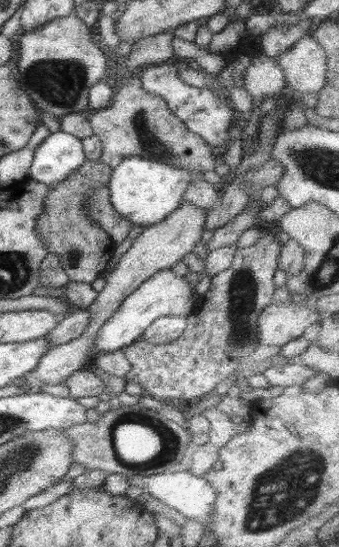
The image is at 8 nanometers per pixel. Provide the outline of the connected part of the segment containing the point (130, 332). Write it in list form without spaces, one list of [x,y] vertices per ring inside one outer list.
[[[171,269],[160,270],[138,289],[124,298],[118,309],[112,313],[110,318],[102,322],[98,328],[94,342],[92,342],[92,354],[112,353],[113,351],[124,348],[141,338],[146,328],[159,317],[165,315],[188,315],[194,309],[194,297],[192,287],[184,277],[178,277]]]

